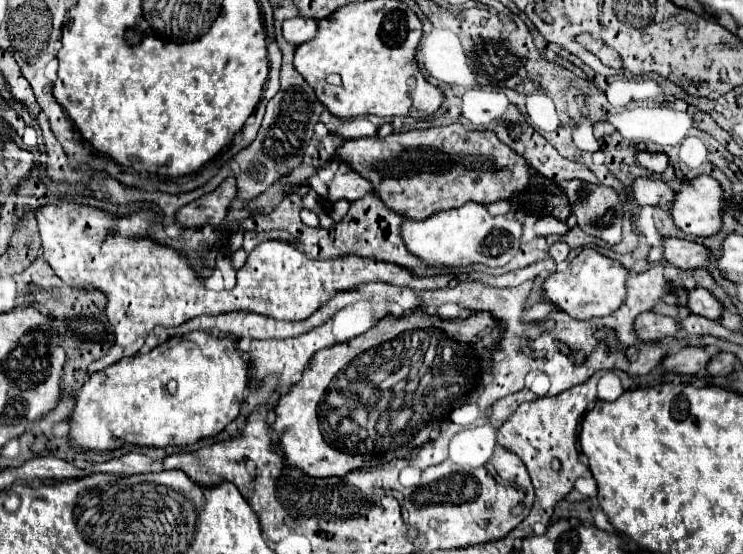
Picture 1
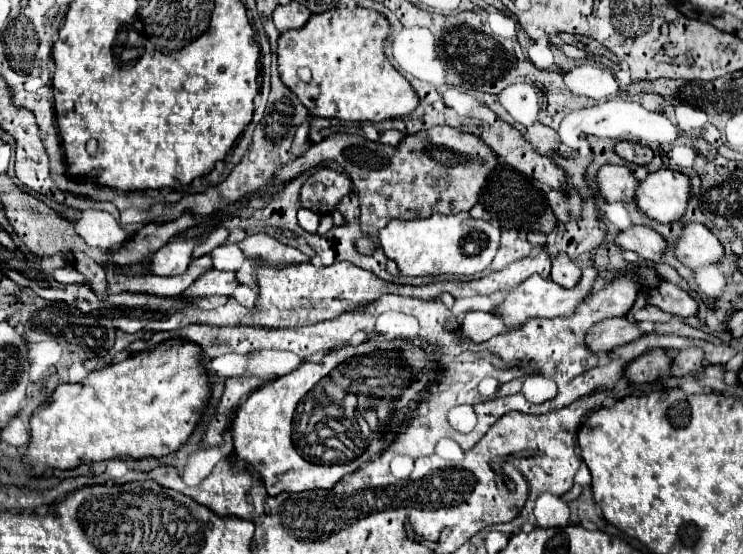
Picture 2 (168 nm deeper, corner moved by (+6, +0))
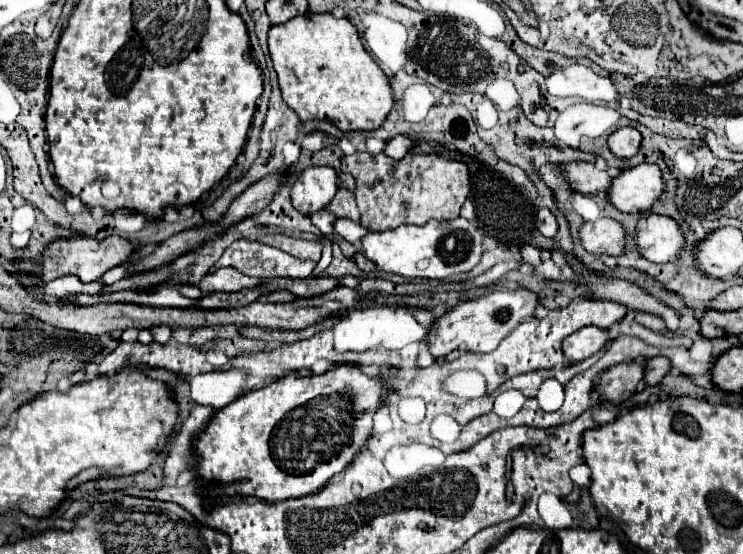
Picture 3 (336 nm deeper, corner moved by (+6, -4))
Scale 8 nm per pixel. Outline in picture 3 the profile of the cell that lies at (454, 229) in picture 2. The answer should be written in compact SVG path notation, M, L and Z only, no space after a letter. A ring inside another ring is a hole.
M458 217L452 221L428 221L426 225L400 225L362 237L364 255L374 261L378 273L396 273L408 279L446 279L470 271L482 257L482 231Z

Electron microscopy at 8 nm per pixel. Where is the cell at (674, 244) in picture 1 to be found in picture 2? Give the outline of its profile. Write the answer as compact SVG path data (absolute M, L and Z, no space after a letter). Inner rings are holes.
M634 225L628 231L622 231L616 237L616 243L622 249L636 251L642 259L648 259L654 263L660 263L662 255L668 249L668 241L660 233L656 233L654 229L648 229L648 227L638 227L638 225Z

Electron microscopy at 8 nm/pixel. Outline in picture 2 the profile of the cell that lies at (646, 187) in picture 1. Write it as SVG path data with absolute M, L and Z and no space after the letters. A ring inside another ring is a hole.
M604 165L598 175L596 175L600 195L606 201L616 201L616 203L630 203L636 197L636 187L638 179L632 175L628 167L618 167L618 165Z

